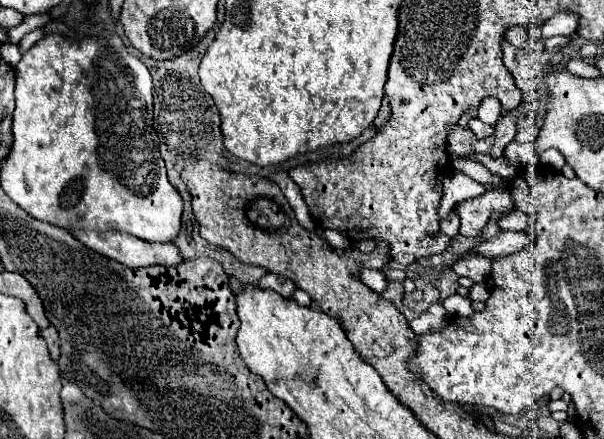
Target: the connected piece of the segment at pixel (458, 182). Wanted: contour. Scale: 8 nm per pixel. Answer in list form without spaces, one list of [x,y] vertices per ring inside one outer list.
[[[454,171],[452,177],[448,177],[444,181],[444,201],[438,209],[438,216],[440,221],[448,217],[450,209],[464,201],[464,199],[472,199],[472,197],[478,197],[478,195],[484,195],[488,191],[488,187],[484,187],[482,183],[476,183],[474,179],[470,179],[468,175],[460,173],[460,171]]]

